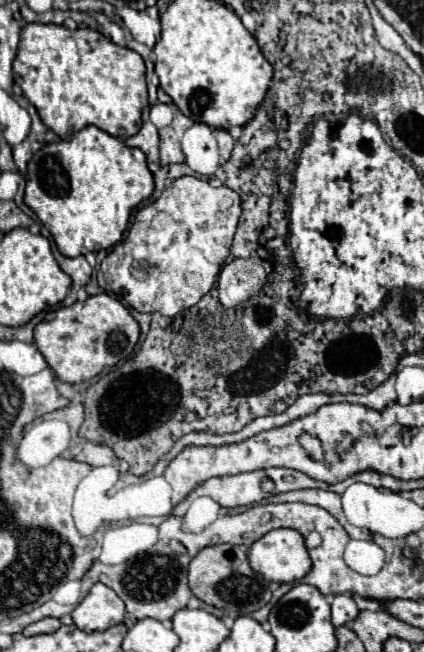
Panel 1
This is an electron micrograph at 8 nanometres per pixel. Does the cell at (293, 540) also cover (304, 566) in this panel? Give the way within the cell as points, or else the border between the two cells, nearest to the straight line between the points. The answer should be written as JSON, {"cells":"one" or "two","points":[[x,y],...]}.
{"cells":"one","points":[[297,554]]}

